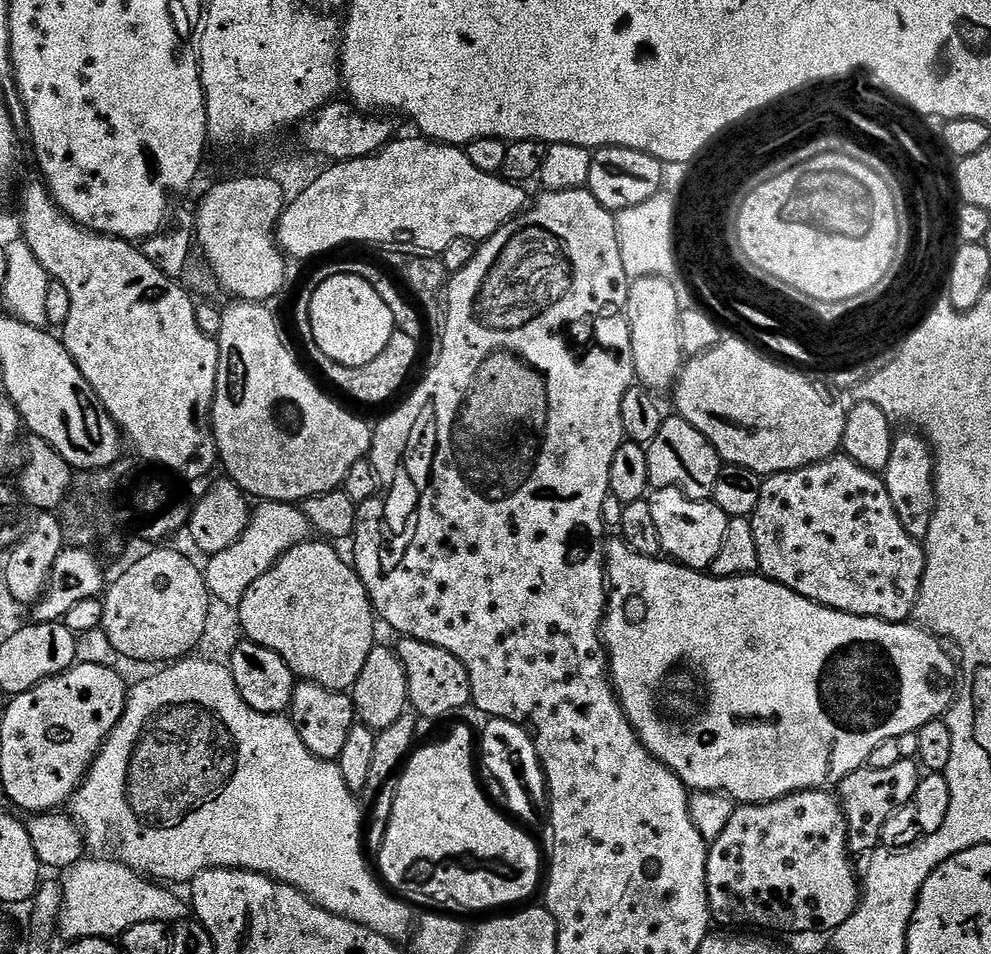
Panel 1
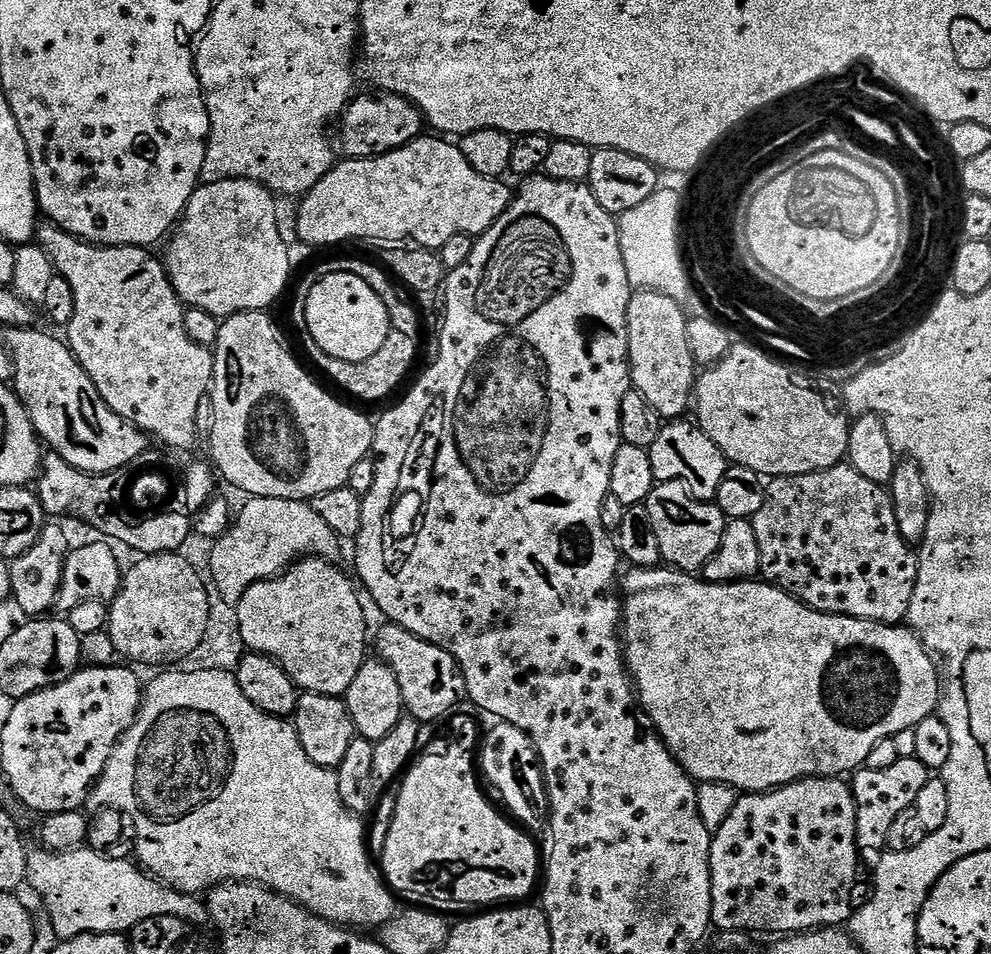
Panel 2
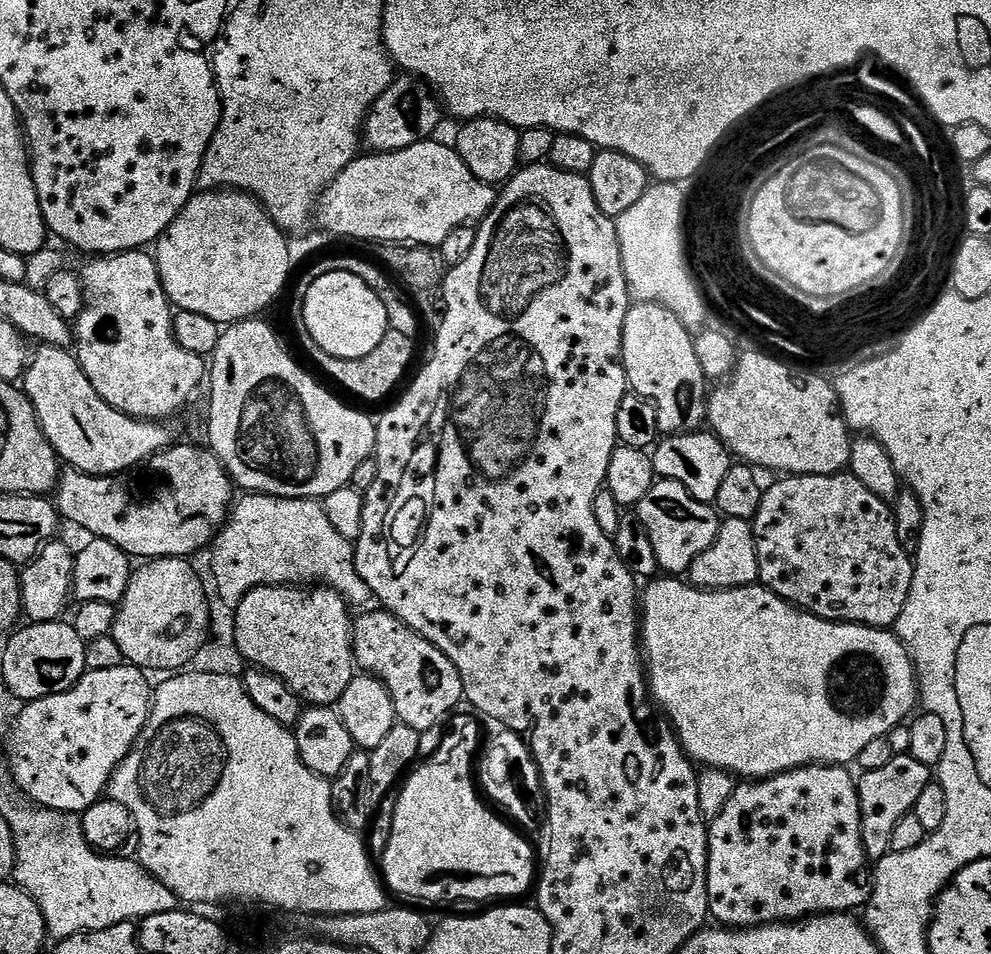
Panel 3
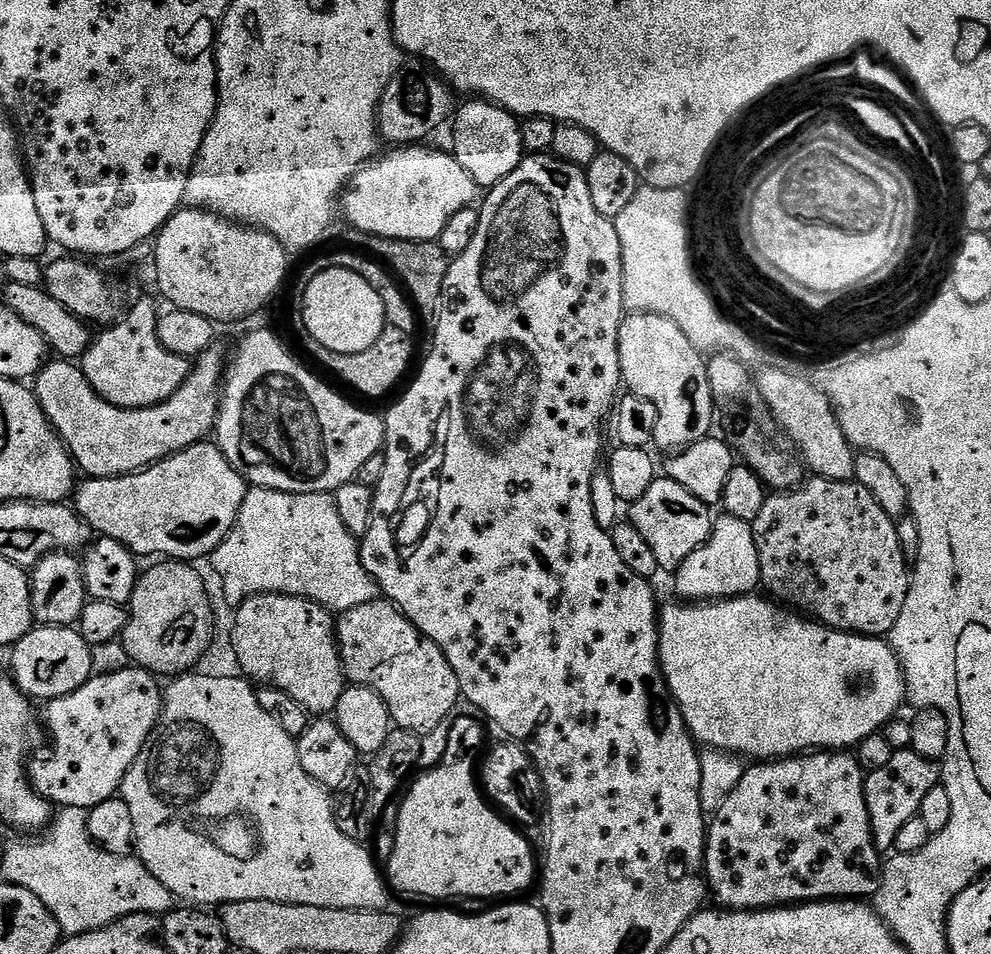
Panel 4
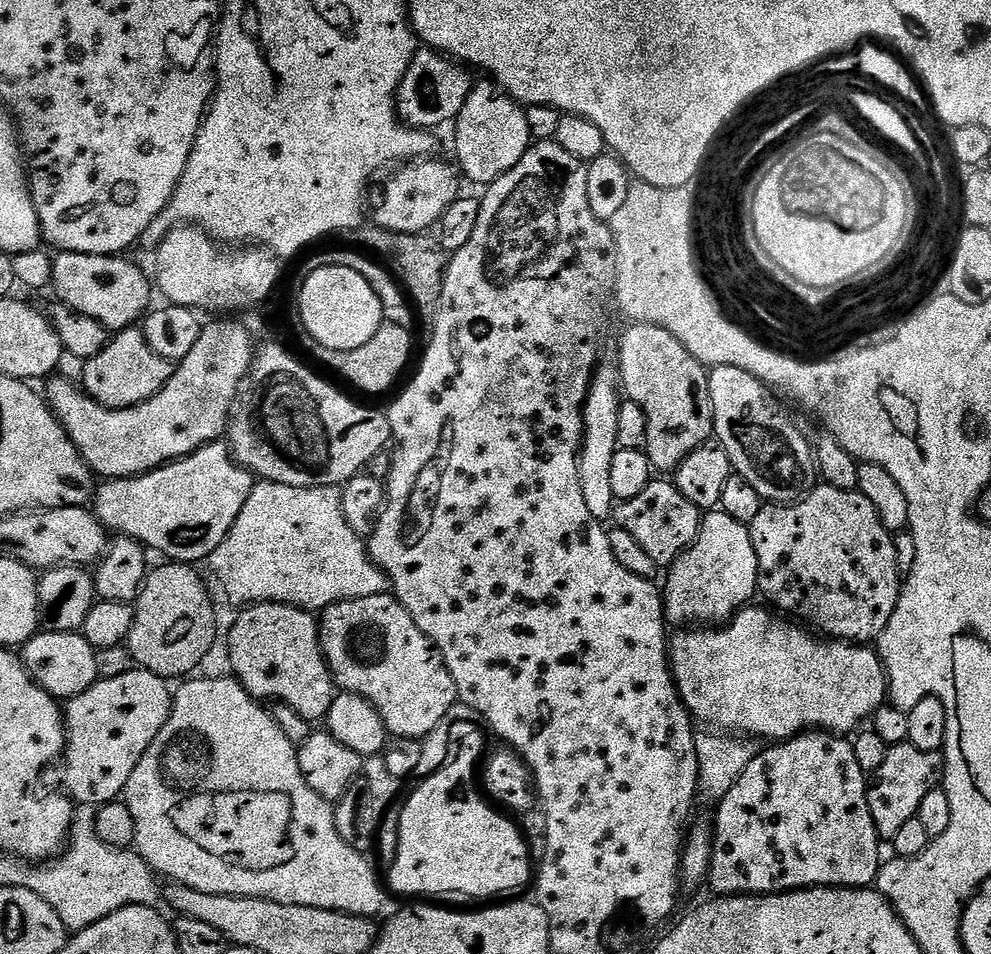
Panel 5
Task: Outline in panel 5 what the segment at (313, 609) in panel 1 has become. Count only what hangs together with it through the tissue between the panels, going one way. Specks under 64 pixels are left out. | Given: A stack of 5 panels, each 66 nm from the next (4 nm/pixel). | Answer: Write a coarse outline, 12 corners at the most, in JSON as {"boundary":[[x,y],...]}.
{"boundary":[[254,604],[226,633],[253,700],[323,721],[334,685],[317,617]]}

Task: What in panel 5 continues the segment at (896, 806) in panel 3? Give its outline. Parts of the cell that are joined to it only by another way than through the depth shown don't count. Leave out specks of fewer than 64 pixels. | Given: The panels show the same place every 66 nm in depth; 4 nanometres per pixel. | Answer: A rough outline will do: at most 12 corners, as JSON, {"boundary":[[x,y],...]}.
{"boundary":[[889,747],[868,786],[881,841],[941,787],[940,752]]}

